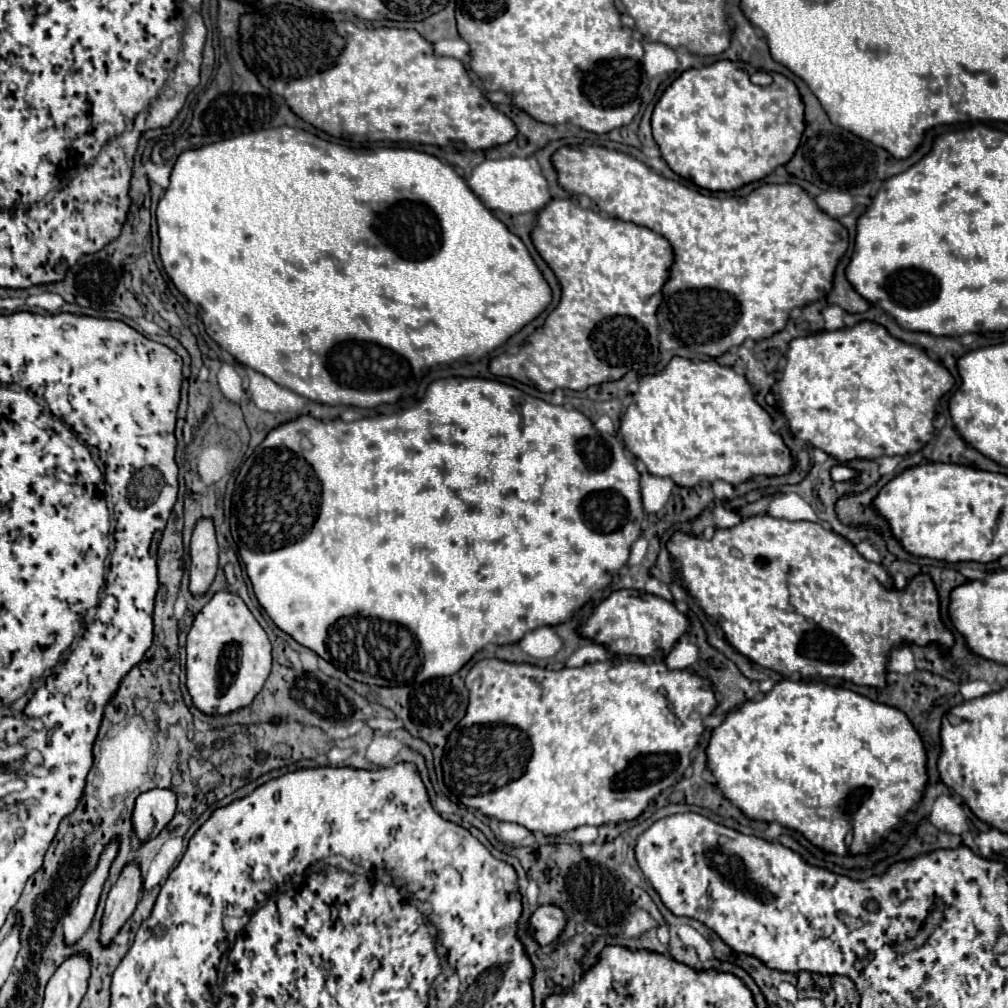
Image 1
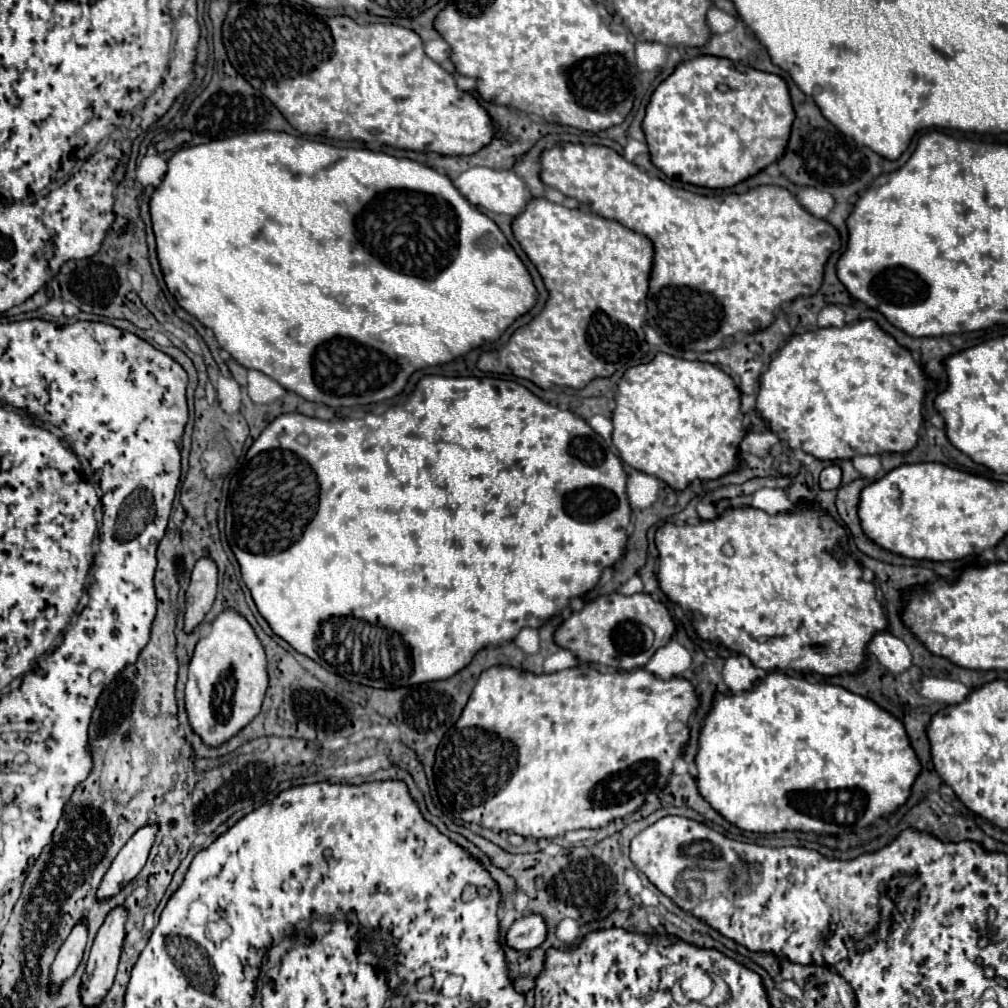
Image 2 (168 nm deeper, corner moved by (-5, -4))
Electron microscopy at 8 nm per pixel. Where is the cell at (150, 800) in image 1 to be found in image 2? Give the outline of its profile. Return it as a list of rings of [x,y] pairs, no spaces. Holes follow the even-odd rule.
[[[141,827],[127,843],[125,847],[119,851],[119,855],[113,859],[111,867],[107,869],[107,873],[101,879],[101,885],[95,893],[97,901],[105,901],[115,897],[145,865],[149,849],[153,845],[157,827]]]

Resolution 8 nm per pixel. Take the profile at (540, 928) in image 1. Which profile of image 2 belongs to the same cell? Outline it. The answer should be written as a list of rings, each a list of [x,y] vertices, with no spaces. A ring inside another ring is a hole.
[[[527,915],[527,917],[517,919],[509,927],[505,941],[511,949],[527,951],[527,949],[541,945],[545,941],[545,937],[547,937],[547,925],[545,925],[543,917],[541,915]]]

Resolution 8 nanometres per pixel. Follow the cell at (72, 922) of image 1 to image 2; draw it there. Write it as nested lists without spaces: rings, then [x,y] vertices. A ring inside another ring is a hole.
[[[77,925],[71,931],[71,935],[67,937],[67,941],[63,943],[63,947],[59,949],[55,961],[51,963],[49,993],[59,993],[59,987],[63,985],[63,981],[75,973],[75,969],[83,957],[85,941],[87,941],[87,929],[85,929],[85,925]]]

